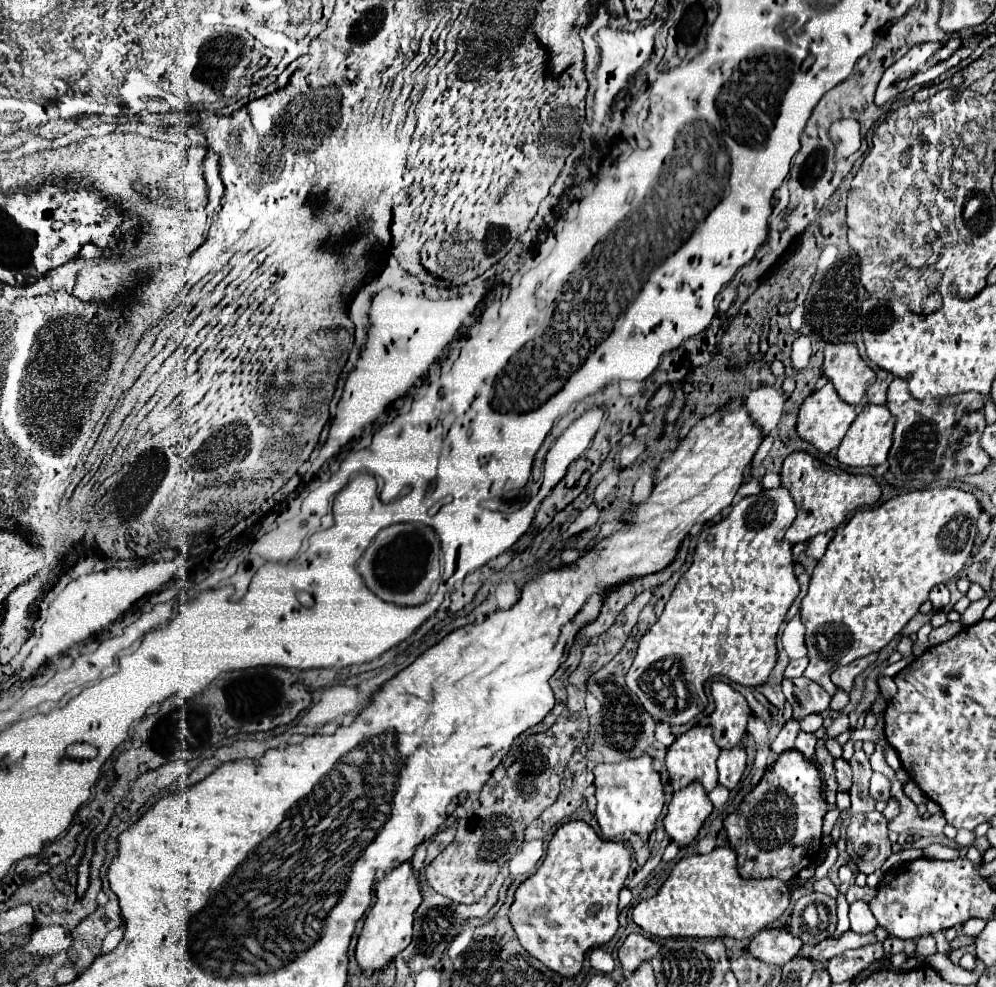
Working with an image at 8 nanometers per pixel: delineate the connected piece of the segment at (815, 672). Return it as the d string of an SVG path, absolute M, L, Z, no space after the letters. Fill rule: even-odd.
M938 486L900 494L870 510L858 510L844 526L840 526L828 544L826 554L812 572L810 588L800 608L810 658L804 676L834 694L836 688L828 686L832 686L830 674L836 668L882 650L894 636L898 636L908 620L914 618L920 606L928 600L932 586L956 578L964 568L972 552L980 514L980 502L972 492L952 486Z

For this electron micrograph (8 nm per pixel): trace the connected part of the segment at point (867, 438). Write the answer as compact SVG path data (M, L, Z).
M866 404L838 446L838 460L854 468L884 464L892 448L894 424L896 418L886 406Z

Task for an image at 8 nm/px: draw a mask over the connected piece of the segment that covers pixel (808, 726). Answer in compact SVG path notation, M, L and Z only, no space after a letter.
M808 714L808 718L802 718L800 726L804 732L816 732L822 726L822 722L824 722L822 714Z

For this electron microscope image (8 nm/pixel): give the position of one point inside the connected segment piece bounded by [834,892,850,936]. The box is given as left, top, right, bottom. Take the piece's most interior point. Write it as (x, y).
(843, 906)

